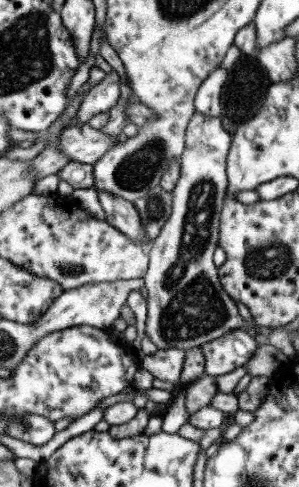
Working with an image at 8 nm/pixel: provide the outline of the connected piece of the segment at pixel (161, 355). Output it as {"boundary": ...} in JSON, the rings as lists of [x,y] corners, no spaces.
{"boundary":[[[163,349],[140,361],[140,368],[152,375],[152,378],[178,385],[184,362],[184,350]]]}

